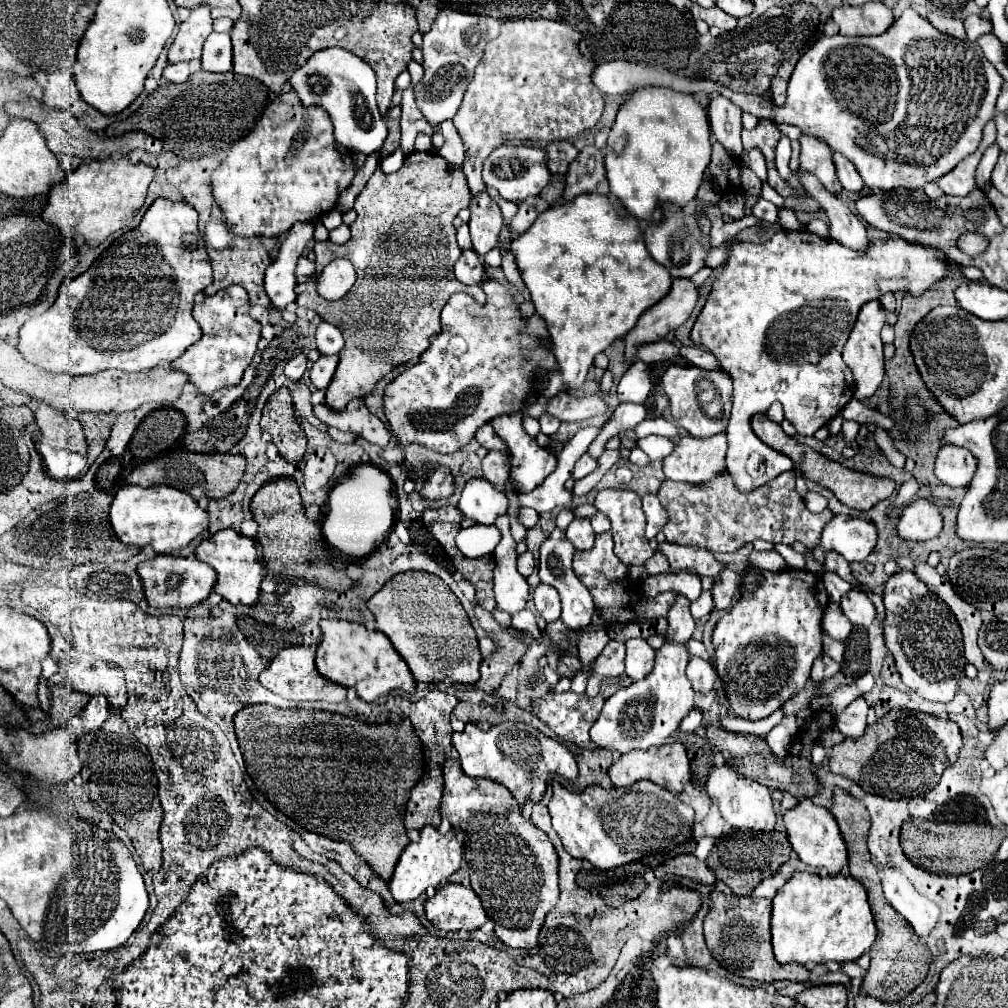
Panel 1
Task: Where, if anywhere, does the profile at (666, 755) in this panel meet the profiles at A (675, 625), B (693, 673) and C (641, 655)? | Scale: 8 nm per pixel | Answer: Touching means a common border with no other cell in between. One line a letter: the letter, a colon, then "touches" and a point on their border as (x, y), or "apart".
A: touches (648, 748)
B: apart
C: apart

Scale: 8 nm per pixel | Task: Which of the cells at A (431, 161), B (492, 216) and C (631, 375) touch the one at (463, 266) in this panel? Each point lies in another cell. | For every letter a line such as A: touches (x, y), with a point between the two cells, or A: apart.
A: touches (457, 278)
B: touches (477, 253)
C: apart

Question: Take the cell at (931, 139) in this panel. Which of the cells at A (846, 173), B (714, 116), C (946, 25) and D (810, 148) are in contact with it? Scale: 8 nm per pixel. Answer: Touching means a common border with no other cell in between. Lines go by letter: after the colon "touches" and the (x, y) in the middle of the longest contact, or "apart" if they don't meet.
A: touches (852, 165)
B: touches (730, 99)
C: touches (942, 32)
D: touches (819, 138)

